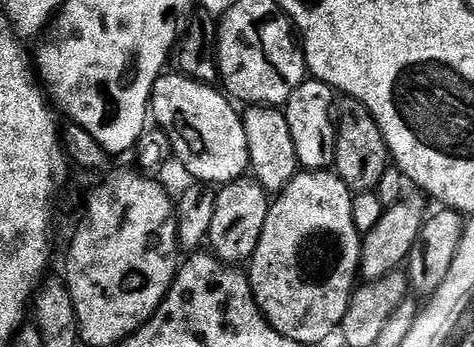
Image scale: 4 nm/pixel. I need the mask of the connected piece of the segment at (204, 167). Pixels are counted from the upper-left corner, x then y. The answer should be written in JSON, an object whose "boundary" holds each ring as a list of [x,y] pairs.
{"boundary":[[[182,73],[171,74],[160,75],[155,83],[149,115],[154,122],[155,119],[159,122],[156,123],[158,130],[166,135],[174,158],[187,168],[196,182],[203,185],[220,187],[242,178],[250,170],[249,141],[245,137],[243,116],[238,110],[235,112],[236,104],[214,86],[201,83],[198,79],[190,79],[188,75]]]}

